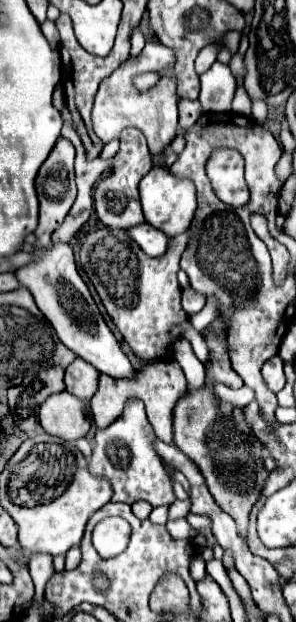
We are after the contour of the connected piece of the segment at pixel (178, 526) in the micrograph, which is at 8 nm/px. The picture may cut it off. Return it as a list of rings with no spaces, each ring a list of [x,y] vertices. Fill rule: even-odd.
[[[174,519],[174,521],[168,521],[166,527],[168,527],[170,535],[176,537],[176,539],[192,539],[192,537],[194,537],[194,529],[188,527],[188,521],[186,521],[186,519]]]

